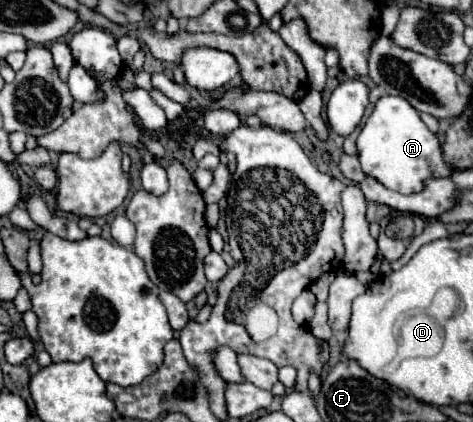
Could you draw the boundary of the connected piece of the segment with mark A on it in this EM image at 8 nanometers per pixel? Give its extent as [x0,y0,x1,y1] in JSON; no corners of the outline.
[357,96,451,194]

